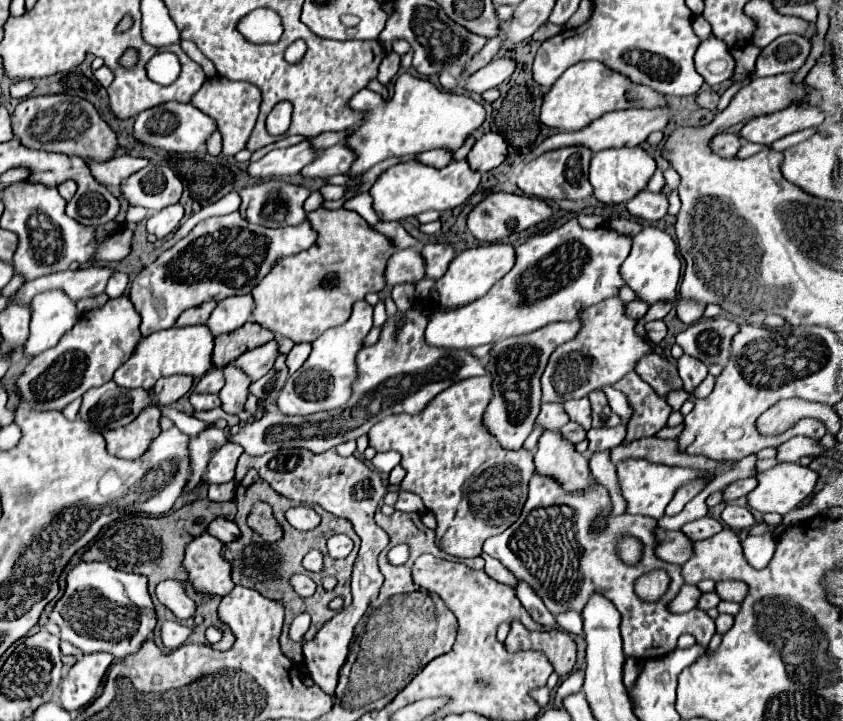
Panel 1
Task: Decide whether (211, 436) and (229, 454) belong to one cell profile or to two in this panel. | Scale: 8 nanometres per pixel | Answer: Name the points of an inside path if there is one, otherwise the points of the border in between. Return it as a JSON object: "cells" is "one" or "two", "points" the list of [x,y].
{"cells":"two","points":[[204,480],[204,475],[206,474],[211,458],[213,458],[214,454],[220,448],[220,445],[225,444]]}

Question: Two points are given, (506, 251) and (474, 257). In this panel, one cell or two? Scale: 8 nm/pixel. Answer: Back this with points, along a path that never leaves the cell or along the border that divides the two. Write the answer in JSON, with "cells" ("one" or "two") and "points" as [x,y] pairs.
{"cells":"one","points":[[490,252]]}

